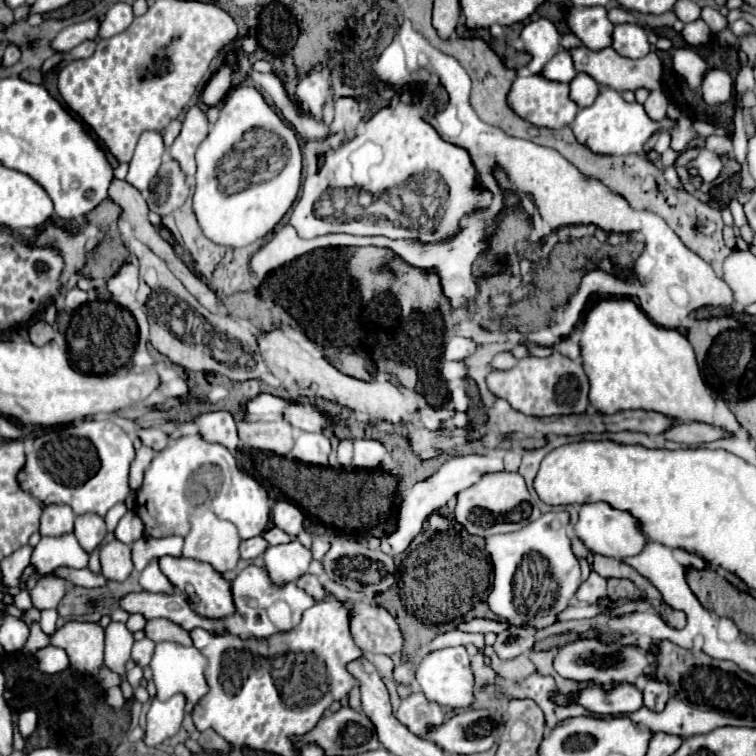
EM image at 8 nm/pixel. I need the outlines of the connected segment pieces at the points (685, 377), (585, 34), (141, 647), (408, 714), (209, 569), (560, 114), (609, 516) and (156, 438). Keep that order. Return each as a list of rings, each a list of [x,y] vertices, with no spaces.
[[[600,297],[592,301],[590,307],[584,311],[578,329],[582,333],[582,341],[580,341],[582,365],[590,381],[590,403],[600,413],[644,409],[644,411],[658,411],[682,423],[714,421],[714,397],[700,377],[694,349],[684,333],[680,333],[678,329],[658,327],[638,309],[638,305],[632,299],[616,299],[616,297]]]
[[[572,7],[568,13],[572,33],[592,51],[612,45],[612,23],[604,7]]]
[[[142,639],[142,641],[136,641],[134,647],[132,647],[132,659],[136,665],[140,667],[146,667],[152,659],[152,651],[154,651],[154,641],[150,639]]]
[[[418,691],[400,703],[396,711],[396,719],[416,737],[424,739],[430,727],[436,727],[444,721],[444,713],[440,705],[428,701],[426,695]]]
[[[162,557],[160,559],[160,569],[168,579],[180,589],[180,593],[186,597],[190,603],[192,611],[196,611],[200,617],[206,619],[224,619],[236,611],[236,605],[232,603],[232,587],[230,581],[226,581],[212,565],[200,563],[194,559],[174,559],[174,557]]]
[[[528,75],[528,77],[516,77],[510,95],[508,105],[526,121],[538,125],[538,127],[564,127],[570,125],[576,117],[578,105],[570,99],[570,85],[568,83],[556,83],[550,79],[544,79],[544,75]]]
[[[608,503],[582,505],[578,511],[578,523],[574,525],[574,533],[592,553],[600,553],[600,555],[614,557],[614,559],[638,555],[648,541],[646,535],[638,529],[638,521],[630,513],[618,511],[618,509],[610,507]]]
[[[150,427],[150,429],[140,429],[136,433],[142,439],[142,443],[148,445],[148,447],[152,447],[154,451],[162,451],[168,445],[168,431],[166,429]]]

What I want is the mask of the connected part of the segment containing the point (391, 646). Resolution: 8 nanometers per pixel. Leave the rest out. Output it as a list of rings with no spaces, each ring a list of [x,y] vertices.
[[[342,601],[342,603],[344,603],[344,607],[348,607],[348,611],[352,615],[350,631],[360,649],[364,649],[366,653],[386,653],[386,655],[394,655],[394,653],[402,651],[402,633],[386,609],[372,607],[366,603],[350,603],[350,601]]]

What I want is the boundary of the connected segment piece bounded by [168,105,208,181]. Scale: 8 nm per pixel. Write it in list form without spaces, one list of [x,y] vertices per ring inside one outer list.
[[[194,105],[188,109],[186,119],[182,123],[182,131],[176,137],[176,141],[170,147],[170,157],[176,159],[180,163],[180,169],[184,171],[184,175],[192,181],[194,173],[196,173],[196,161],[194,161],[194,151],[196,147],[206,139],[208,135],[208,119],[206,113]]]

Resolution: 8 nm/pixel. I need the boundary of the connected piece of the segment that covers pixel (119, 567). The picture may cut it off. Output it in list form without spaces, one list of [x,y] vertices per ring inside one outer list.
[[[118,539],[102,545],[100,563],[102,563],[102,575],[106,577],[106,581],[126,581],[134,571],[130,545],[124,545]]]

